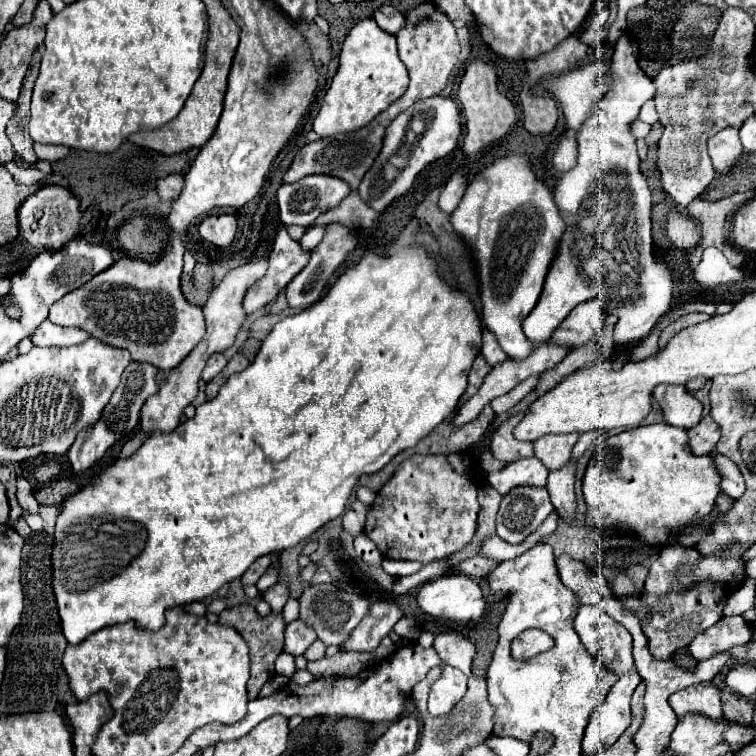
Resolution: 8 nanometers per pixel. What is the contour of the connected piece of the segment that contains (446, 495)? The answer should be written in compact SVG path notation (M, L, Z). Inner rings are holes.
M412 455L378 491L364 533L378 545L380 553L426 565L444 559L472 539L478 511L476 485L466 475L452 471L444 455Z

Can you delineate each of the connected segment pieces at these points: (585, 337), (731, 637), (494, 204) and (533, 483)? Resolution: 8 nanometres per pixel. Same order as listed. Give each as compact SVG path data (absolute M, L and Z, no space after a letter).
M594 297L586 303L580 303L572 311L572 315L568 315L568 319L564 319L564 323L554 331L550 343L580 347L604 329L606 317L608 311L602 305L602 297Z
M722 617L710 629L700 633L690 643L690 653L696 661L710 659L722 651L750 641L750 627L742 617Z
M504 155L468 185L460 205L450 215L450 223L476 261L484 327L498 337L510 359L524 359L534 347L524 337L522 321L542 293L546 273L566 229L550 189L534 175L528 155Z
M526 457L506 465L506 469L488 475L488 483L506 495L514 487L544 487L548 479L548 469L536 457Z

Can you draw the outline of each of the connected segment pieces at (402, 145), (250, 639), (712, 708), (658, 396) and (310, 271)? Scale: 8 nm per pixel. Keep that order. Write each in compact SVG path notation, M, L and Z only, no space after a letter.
M434 95L408 107L386 129L376 163L366 171L358 187L362 201L374 211L384 211L394 199L402 197L428 163L446 157L456 147L460 137L460 111L450 97Z
M242 603L242 605L236 605L236 607L224 609L218 615L218 623L234 627L246 639L246 643L250 647L250 659L252 659L248 685L264 685L272 677L274 661L282 653L282 647L284 647L284 627L286 627L286 623L282 619L282 613L272 611L268 617L262 617L262 615L258 615L258 611L252 605Z
M712 681L690 685L670 697L670 707L678 717L688 713L706 715L710 719L722 719L722 703L720 691L712 685Z
M660 383L654 387L652 396L658 401L666 423L674 427L688 429L702 419L702 403L694 395L688 395L682 385Z
M328 223L326 225L326 233L322 237L322 241L318 243L318 247L310 253L310 261L308 265L286 285L286 299L288 299L288 305L290 307L310 307L314 305L320 297L322 297L322 291L328 283L328 279L336 273L336 269L348 259L348 255L356 249L358 241L354 237L354 233L344 227L342 223Z

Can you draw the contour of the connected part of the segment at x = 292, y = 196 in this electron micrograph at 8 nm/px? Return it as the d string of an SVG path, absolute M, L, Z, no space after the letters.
M308 175L296 183L284 183L276 193L280 219L284 225L310 227L316 221L316 217L320 217L328 209L334 209L348 193L350 193L348 183L344 183L344 179L332 177L332 175Z

